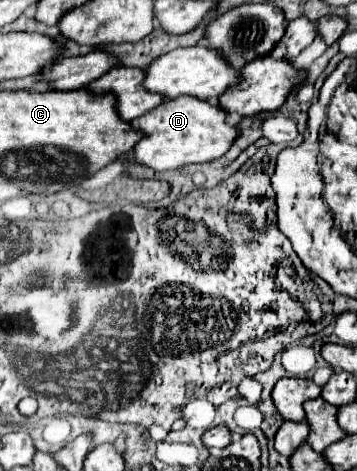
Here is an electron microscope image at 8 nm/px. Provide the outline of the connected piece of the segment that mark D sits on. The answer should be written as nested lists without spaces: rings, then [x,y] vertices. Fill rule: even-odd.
[[[190,95],[166,99],[154,111],[132,121],[136,129],[146,133],[146,137],[134,147],[138,163],[156,171],[168,171],[190,163],[208,163],[220,159],[238,137],[238,127],[228,125],[226,117],[228,113],[218,103],[202,101]]]

